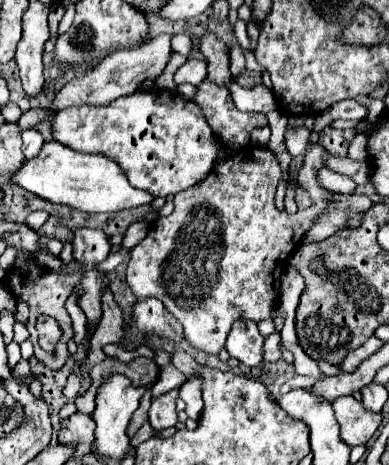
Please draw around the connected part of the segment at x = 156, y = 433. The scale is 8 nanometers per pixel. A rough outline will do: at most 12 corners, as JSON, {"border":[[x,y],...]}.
{"border":[[151,424],[139,428],[131,438],[135,448],[149,438],[169,438],[177,432],[175,428],[153,430]]}

